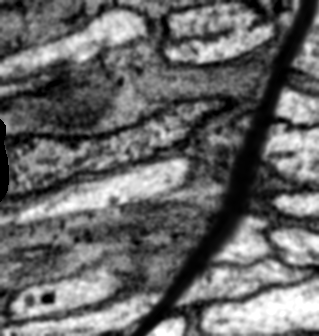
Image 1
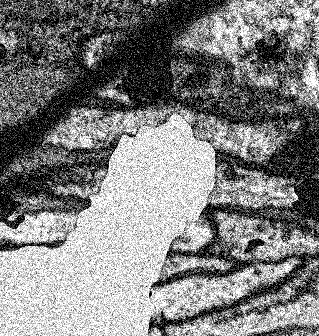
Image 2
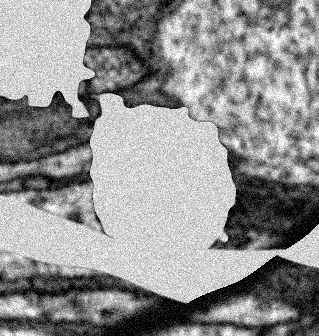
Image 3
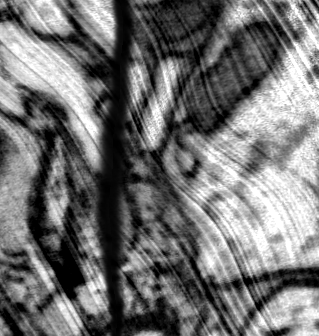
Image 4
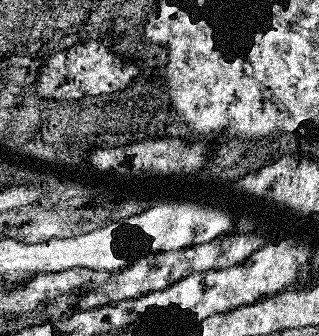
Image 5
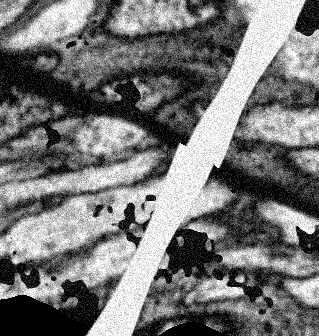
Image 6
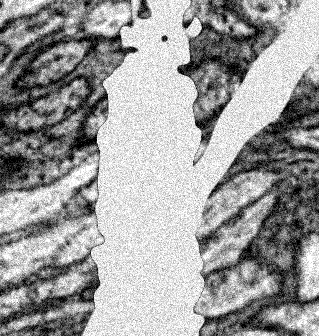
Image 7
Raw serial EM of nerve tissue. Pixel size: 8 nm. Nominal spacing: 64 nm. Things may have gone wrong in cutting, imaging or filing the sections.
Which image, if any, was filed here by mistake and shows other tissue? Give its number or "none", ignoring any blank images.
4

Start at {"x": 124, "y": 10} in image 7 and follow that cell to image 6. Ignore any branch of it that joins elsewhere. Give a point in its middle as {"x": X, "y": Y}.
{"x": 69, "y": 17}

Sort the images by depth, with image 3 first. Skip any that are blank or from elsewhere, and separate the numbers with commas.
3, 2, 5, 1, 6, 7

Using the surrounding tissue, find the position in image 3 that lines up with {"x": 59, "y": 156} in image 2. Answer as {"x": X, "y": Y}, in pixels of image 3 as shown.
{"x": 99, "y": 285}

